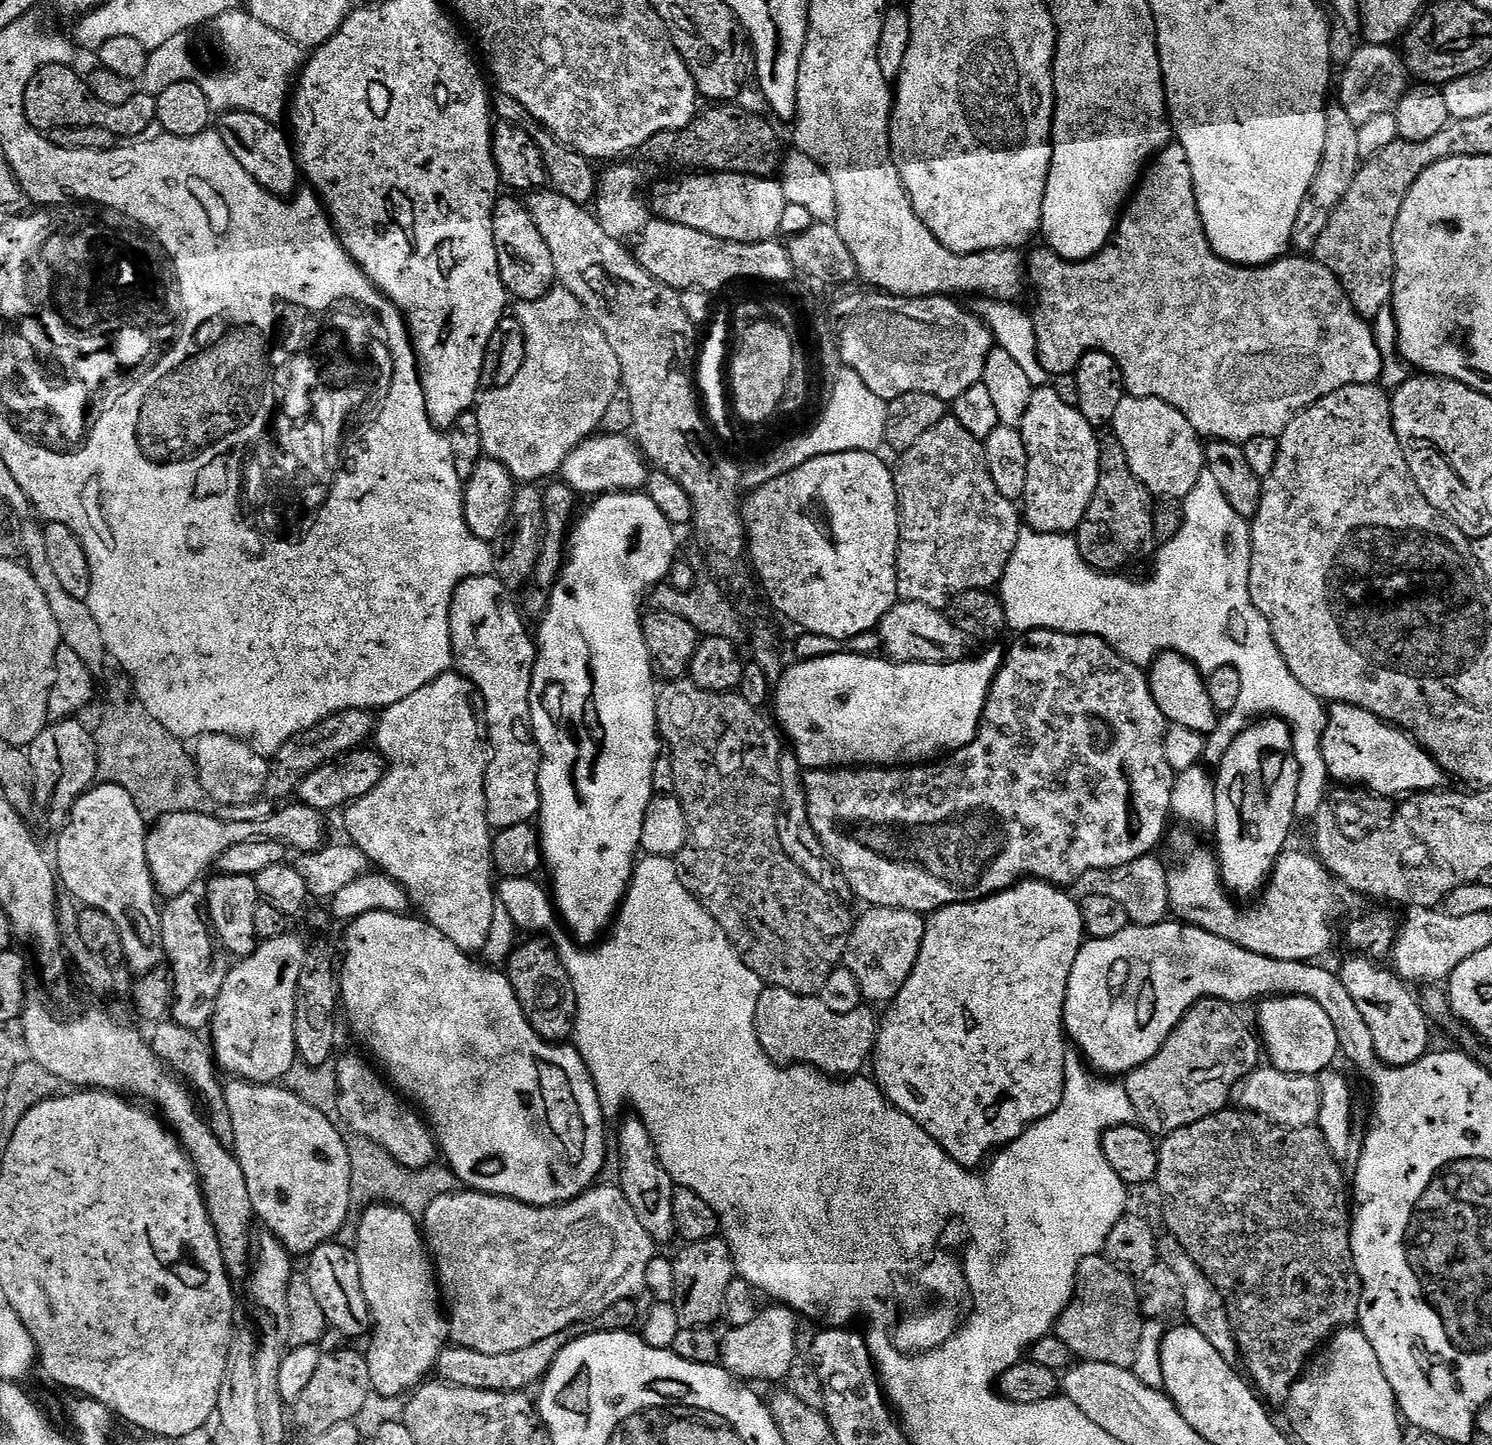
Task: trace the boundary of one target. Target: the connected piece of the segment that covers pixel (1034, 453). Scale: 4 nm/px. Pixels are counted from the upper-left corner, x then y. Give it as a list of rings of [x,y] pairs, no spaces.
[[[1050,386],[1037,387],[1033,391],[1019,429],[1028,455],[1026,490],[1022,497],[1022,516],[1027,527],[1037,532],[1075,533],[1076,527],[1084,521],[1100,477],[1100,437],[1097,429],[1082,418],[1079,408],[1062,402]]]

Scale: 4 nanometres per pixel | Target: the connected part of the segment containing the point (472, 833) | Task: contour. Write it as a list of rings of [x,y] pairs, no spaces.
[[[449,670],[422,686],[422,690],[402,698],[402,702],[383,709],[376,721],[374,744],[386,761],[384,777],[370,794],[347,805],[342,815],[347,839],[361,848],[381,873],[405,889],[415,911],[442,930],[454,946],[469,954],[480,954],[490,934],[498,899],[492,882],[494,829],[488,823],[484,793],[490,756],[477,709],[472,709],[472,696],[474,700],[469,680],[459,671]]]

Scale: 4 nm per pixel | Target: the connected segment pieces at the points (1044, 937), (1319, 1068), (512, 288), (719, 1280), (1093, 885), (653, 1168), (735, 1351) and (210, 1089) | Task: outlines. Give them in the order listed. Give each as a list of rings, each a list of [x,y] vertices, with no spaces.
[[[1025,878],[984,900],[951,904],[931,913],[924,925],[924,937],[914,970],[910,978],[906,978],[902,990],[898,990],[898,994],[887,1005],[888,1013],[879,1021],[874,1053],[874,1079],[881,1092],[895,1108],[914,1118],[914,1122],[918,1122],[918,1126],[922,1126],[922,1130],[926,1130],[926,1134],[930,1134],[930,1138],[934,1138],[934,1142],[938,1142],[938,1146],[942,1146],[946,1154],[950,1154],[950,1158],[954,1158],[954,1162],[964,1168],[979,1169],[993,1155],[994,1150],[1014,1142],[1030,1125],[1049,1116],[1058,1106],[1058,1102],[1062,1102],[1064,1071],[1070,1055],[1070,1048],[1066,1043],[1063,1008],[1071,967],[1074,966],[1080,947],[1086,941],[1080,905],[1064,892],[1067,891],[1063,887],[1049,884],[1047,880]]]
[[[1270,996],[1266,1000],[1259,1001],[1258,1008],[1260,1008],[1260,1013],[1257,1014],[1256,1020],[1260,1023],[1260,1028],[1258,1027],[1258,1036],[1262,1041],[1263,1047],[1266,1049],[1266,1056],[1270,1059],[1271,1067],[1282,1070],[1283,1072],[1293,1072],[1294,1074],[1302,1074],[1303,1076],[1315,1076],[1319,1077],[1320,1073],[1329,1071],[1333,1067],[1332,1064],[1336,1060],[1336,1052],[1341,1051],[1340,1039],[1338,1034],[1334,1030],[1334,1022],[1330,1022],[1330,1017],[1327,1016],[1326,1010],[1322,1010],[1322,1006],[1318,1006],[1318,1002],[1314,1002],[1309,996]]]
[[[504,195],[497,199],[492,211],[494,246],[498,250],[500,277],[509,297],[520,302],[537,300],[546,295],[557,283],[554,258],[550,254],[550,246],[546,246],[546,238],[542,238],[538,226],[534,226],[534,218],[527,203],[515,195]]]
[[[717,1236],[714,1238],[690,1242],[682,1246],[682,1250],[678,1256],[673,1259],[675,1266],[675,1294],[676,1300],[673,1304],[676,1308],[681,1323],[686,1326],[712,1326],[723,1317],[726,1291],[730,1282],[736,1278],[735,1264],[733,1262],[732,1251],[723,1237]]]
[[[1149,854],[1130,862],[1126,866],[1107,868],[1106,870],[1090,870],[1074,885],[1080,894],[1101,895],[1114,898],[1126,910],[1129,921],[1133,925],[1154,926],[1165,923],[1169,919],[1168,907],[1168,873],[1169,869],[1159,860],[1159,855]]]
[[[631,1118],[620,1128],[620,1181],[618,1187],[630,1202],[634,1214],[638,1214],[638,1222],[646,1226],[646,1234],[650,1234],[657,1245],[664,1246],[672,1239],[677,1239],[677,1228],[674,1214],[674,1194],[677,1185],[670,1174],[662,1166],[656,1153],[656,1144],[650,1138],[650,1130],[639,1118]]]
[[[779,1302],[773,1303],[771,1306],[773,1308],[761,1307],[754,1322],[737,1328],[729,1327],[728,1333],[723,1333],[720,1342],[720,1364],[731,1376],[741,1382],[756,1382],[752,1380],[780,1380],[780,1382],[784,1382],[787,1381],[790,1370],[798,1363],[798,1356],[796,1356],[797,1313]]]
[[[164,1020],[155,1025],[154,1034],[151,1033],[150,1043],[155,1053],[177,1075],[180,1075],[192,1088],[193,1093],[203,1106],[205,1116],[211,1130],[218,1140],[227,1148],[234,1148],[234,1124],[231,1121],[230,1108],[226,1104],[223,1083],[218,1080],[218,1066],[215,1061],[213,1047],[201,1033],[183,1027],[173,1020]]]

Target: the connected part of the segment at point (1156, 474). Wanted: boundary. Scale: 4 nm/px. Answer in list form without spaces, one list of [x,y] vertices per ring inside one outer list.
[[[1125,395],[1110,425],[1116,435],[1130,470],[1153,497],[1183,501],[1194,490],[1198,478],[1206,471],[1205,445],[1194,426],[1179,412],[1161,400]]]

